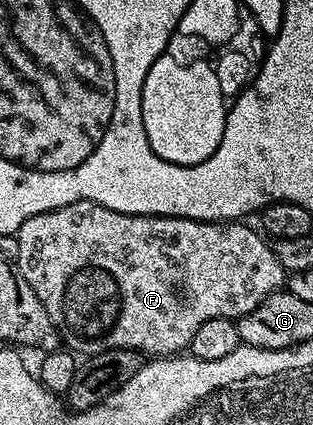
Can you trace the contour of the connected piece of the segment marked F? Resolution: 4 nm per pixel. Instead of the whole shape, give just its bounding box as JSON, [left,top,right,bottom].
[16,202,288,356]

